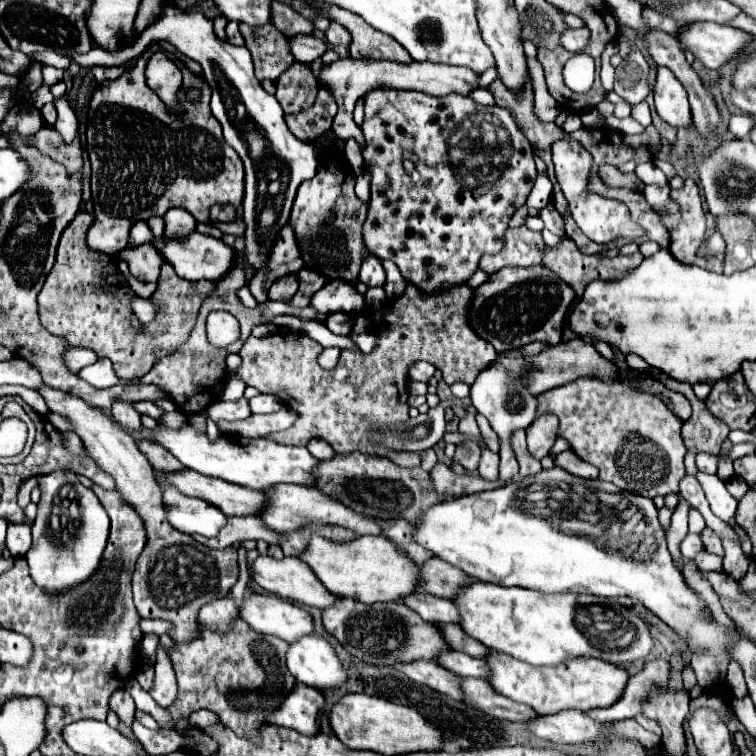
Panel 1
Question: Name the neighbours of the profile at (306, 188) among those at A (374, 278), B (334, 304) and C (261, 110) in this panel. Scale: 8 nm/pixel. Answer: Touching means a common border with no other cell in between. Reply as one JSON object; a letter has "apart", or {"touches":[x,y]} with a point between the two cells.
{"A":{"touches":[361,265]},"B":{"touches":[343,280]},"C":{"touches":[302,182]}}

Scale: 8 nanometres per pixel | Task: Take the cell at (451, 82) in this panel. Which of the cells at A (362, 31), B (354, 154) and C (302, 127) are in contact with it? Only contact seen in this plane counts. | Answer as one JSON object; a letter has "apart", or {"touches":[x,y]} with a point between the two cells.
{"A":{"touches":[381,59]},"B":{"touches":[355,140]},"C":{"touches":[335,102]}}

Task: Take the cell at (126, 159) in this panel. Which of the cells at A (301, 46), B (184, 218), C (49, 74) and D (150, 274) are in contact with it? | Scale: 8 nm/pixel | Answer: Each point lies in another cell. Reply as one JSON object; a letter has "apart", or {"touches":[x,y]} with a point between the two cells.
{"A":"apart","B":{"touches":[183,208]},"C":"apart","D":{"touches":[120,250]}}

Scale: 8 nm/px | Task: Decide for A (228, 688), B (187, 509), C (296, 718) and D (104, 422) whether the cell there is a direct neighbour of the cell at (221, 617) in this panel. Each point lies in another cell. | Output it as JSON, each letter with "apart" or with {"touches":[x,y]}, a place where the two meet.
{"A":{"touches":[215,629]},"B":"apart","C":"apart","D":{"touches":[205,604]}}

